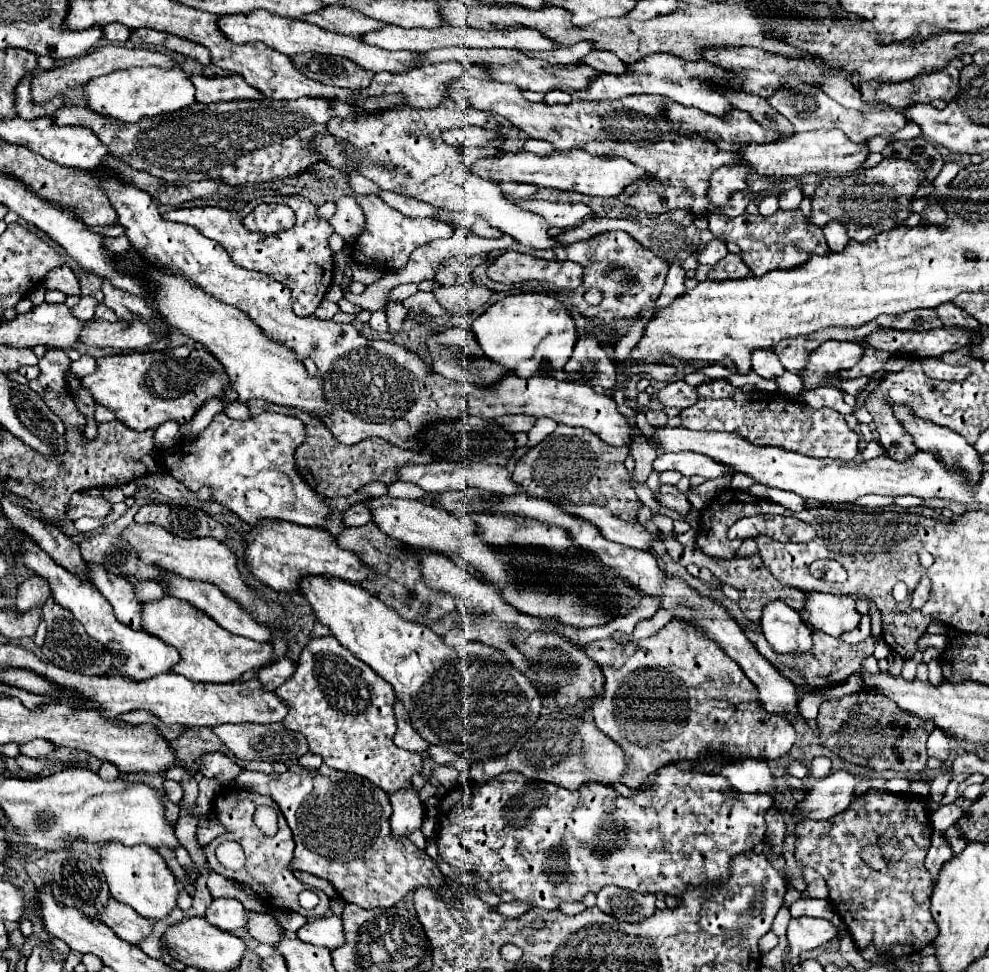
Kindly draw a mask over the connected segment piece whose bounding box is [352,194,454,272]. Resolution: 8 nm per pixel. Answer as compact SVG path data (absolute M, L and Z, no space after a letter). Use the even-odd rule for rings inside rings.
M362 194L356 198L356 202L364 210L366 228L354 240L352 258L362 266L370 266L370 268L376 268L380 272L390 272L390 270L398 270L398 268L406 266L410 254L416 248L420 248L432 240L438 240L438 238L450 238L454 234L454 228L450 224L440 222L436 218L408 218L402 212L386 206L374 194Z

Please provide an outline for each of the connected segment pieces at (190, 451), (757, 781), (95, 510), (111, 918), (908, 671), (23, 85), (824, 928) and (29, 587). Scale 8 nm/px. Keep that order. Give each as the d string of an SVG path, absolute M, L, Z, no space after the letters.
M224 412L216 414L214 420L194 438L194 440L178 440L174 446L162 450L162 462L168 474L182 482L188 490L198 492L202 486L212 490L212 500L230 508L250 526L256 526L260 518L278 518L288 520L300 526L322 526L328 518L328 506L322 496L318 496L296 472L294 452L306 440L304 424L286 414L270 414L264 412L260 416L252 416L244 422L232 422Z
M740 760L734 764L726 764L722 770L714 770L712 774L720 774L728 780L730 788L750 794L774 794L774 778L768 772L766 760Z
M86 492L74 494L70 498L70 506L66 508L66 518L76 522L82 516L92 516L92 518L104 518L110 512L110 502L106 502L102 496L90 496Z
M110 898L106 904L106 910L102 910L102 914L98 914L98 918L110 926L122 940L136 944L138 940L150 936L152 932L152 922L142 918L140 914L134 912L134 908Z
M916 651L916 656L912 660L906 660L904 666L902 666L902 678L906 680L914 680L916 678L916 664L922 662L923 654L920 654L920 651Z
M26 74L26 78L22 78L22 82L18 82L18 102L16 102L18 116L26 118L26 120L34 120L40 116L52 116L62 106L62 100L50 98L50 102L46 102L46 106L34 106L34 102L30 102L30 78L34 78L34 74Z
M792 918L788 924L788 944L792 948L792 956L824 946L832 938L838 938L838 928L822 918Z
M30 576L18 588L16 608L18 608L18 612L28 612L32 606L42 608L44 602L48 600L48 596L50 596L50 592L48 592L46 582L42 578L38 580L38 576Z

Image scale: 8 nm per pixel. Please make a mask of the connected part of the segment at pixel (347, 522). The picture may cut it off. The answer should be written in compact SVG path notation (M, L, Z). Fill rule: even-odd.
M354 504L354 506L350 506L350 508L342 514L342 520L344 520L344 526L364 526L364 524L368 524L372 518L370 518L370 510L368 510L368 508L364 510L362 504Z

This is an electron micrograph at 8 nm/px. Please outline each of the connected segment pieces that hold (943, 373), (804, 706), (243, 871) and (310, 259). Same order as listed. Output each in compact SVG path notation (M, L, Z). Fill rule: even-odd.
M926 358L922 362L922 372L928 378L940 378L940 380L964 380L966 376L970 376L970 368L968 366L948 366L938 358Z
M806 694L799 702L800 714L804 718L816 718L819 714L819 708L824 702L820 694Z
M224 786L224 788L218 792L218 796L214 798L214 816L216 816L216 820L224 826L224 834L218 836L218 838L214 838L210 844L206 844L206 846L202 848L204 854L206 854L208 858L214 858L216 846L220 846L220 844L226 842L226 840L238 842L238 844L242 846L244 854L246 854L246 864L244 864L238 872L226 870L224 866L218 864L218 860L208 860L208 864L212 866L214 872L218 872L218 874L222 874L224 878L230 878L230 880L234 880L234 882L238 882L238 884L242 884L242 886L248 886L250 890L254 890L254 892L262 898L262 902L264 902L268 908L274 908L274 910L294 910L294 912L300 912L300 914L306 916L306 918L318 918L318 916L322 916L322 914L330 908L330 898L328 898L322 890L318 890L318 888L314 888L314 892L320 896L320 904L318 904L314 910L304 910L304 908L298 904L298 894L300 894L302 890L306 890L306 886L288 870L288 864L290 864L292 854L294 854L294 840L292 840L292 832L290 832L290 828L288 828L288 824L286 824L286 818L282 816L278 804L276 804L272 798L260 796L260 794L254 794L254 792L248 792L248 790L232 790L232 788L228 788L228 786ZM262 804L266 804L266 806L270 806L270 808L274 808L274 810L278 812L280 830L278 830L278 834L272 836L272 838L264 836L264 834L256 828L256 824L252 822L254 808L258 808L258 806L262 806Z
M280 196L280 204L286 204L296 214L296 224L292 230L264 236L256 232L248 232L242 226L244 212L242 210L224 210L218 206L204 206L204 208L174 208L162 214L162 218L188 224L198 228L202 236L218 242L238 266L246 270L262 272L278 282L282 282L292 292L292 306L298 316L310 316L324 300L324 294L332 282L332 250L328 246L328 236L334 232L328 220L316 218L316 206L302 198L302 196Z

